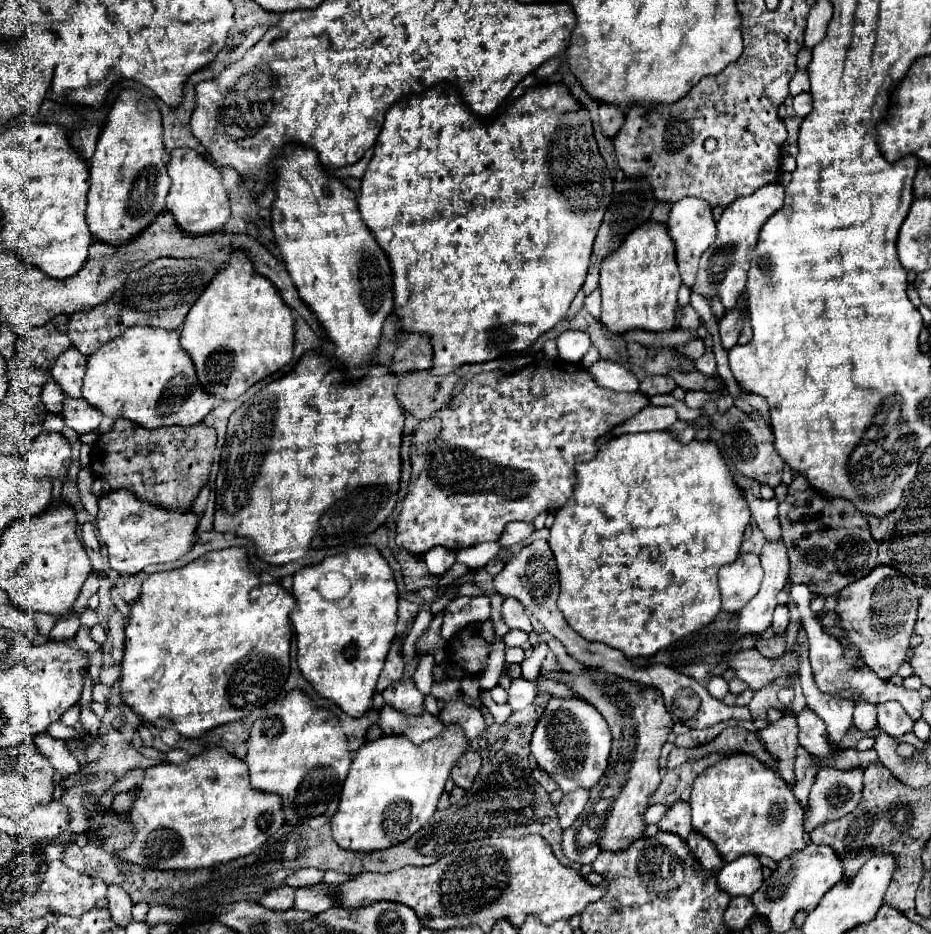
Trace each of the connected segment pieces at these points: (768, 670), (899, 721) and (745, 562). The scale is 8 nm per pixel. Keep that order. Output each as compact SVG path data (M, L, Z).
M794 645L792 653L782 655L780 659L764 659L756 649L746 649L738 655L728 657L728 669L736 673L738 679L746 681L753 691L765 687L781 673L790 669L798 669L798 645Z
M888 701L878 705L878 729L888 733L890 737L900 737L904 733L910 733L912 727L914 721L898 701Z
M740 555L732 565L724 565L718 573L722 593L722 611L740 613L740 609L756 597L762 583L762 565L756 555Z

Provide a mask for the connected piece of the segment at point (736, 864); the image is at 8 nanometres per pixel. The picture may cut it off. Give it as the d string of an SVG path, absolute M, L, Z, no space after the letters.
M740 857L732 863L726 863L718 873L720 891L730 897L752 897L762 885L762 865L756 857Z

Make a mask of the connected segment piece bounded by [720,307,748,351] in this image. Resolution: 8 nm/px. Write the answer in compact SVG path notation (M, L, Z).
M734 309L734 313L728 313L720 319L720 339L722 339L722 347L726 351L730 351L736 341L738 341L738 335L740 335L740 327L742 327L742 321L748 317L748 313L744 309Z

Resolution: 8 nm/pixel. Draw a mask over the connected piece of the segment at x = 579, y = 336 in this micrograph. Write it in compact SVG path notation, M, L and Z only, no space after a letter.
M564 331L558 337L558 355L568 363L579 363L590 349L590 337L582 331Z

